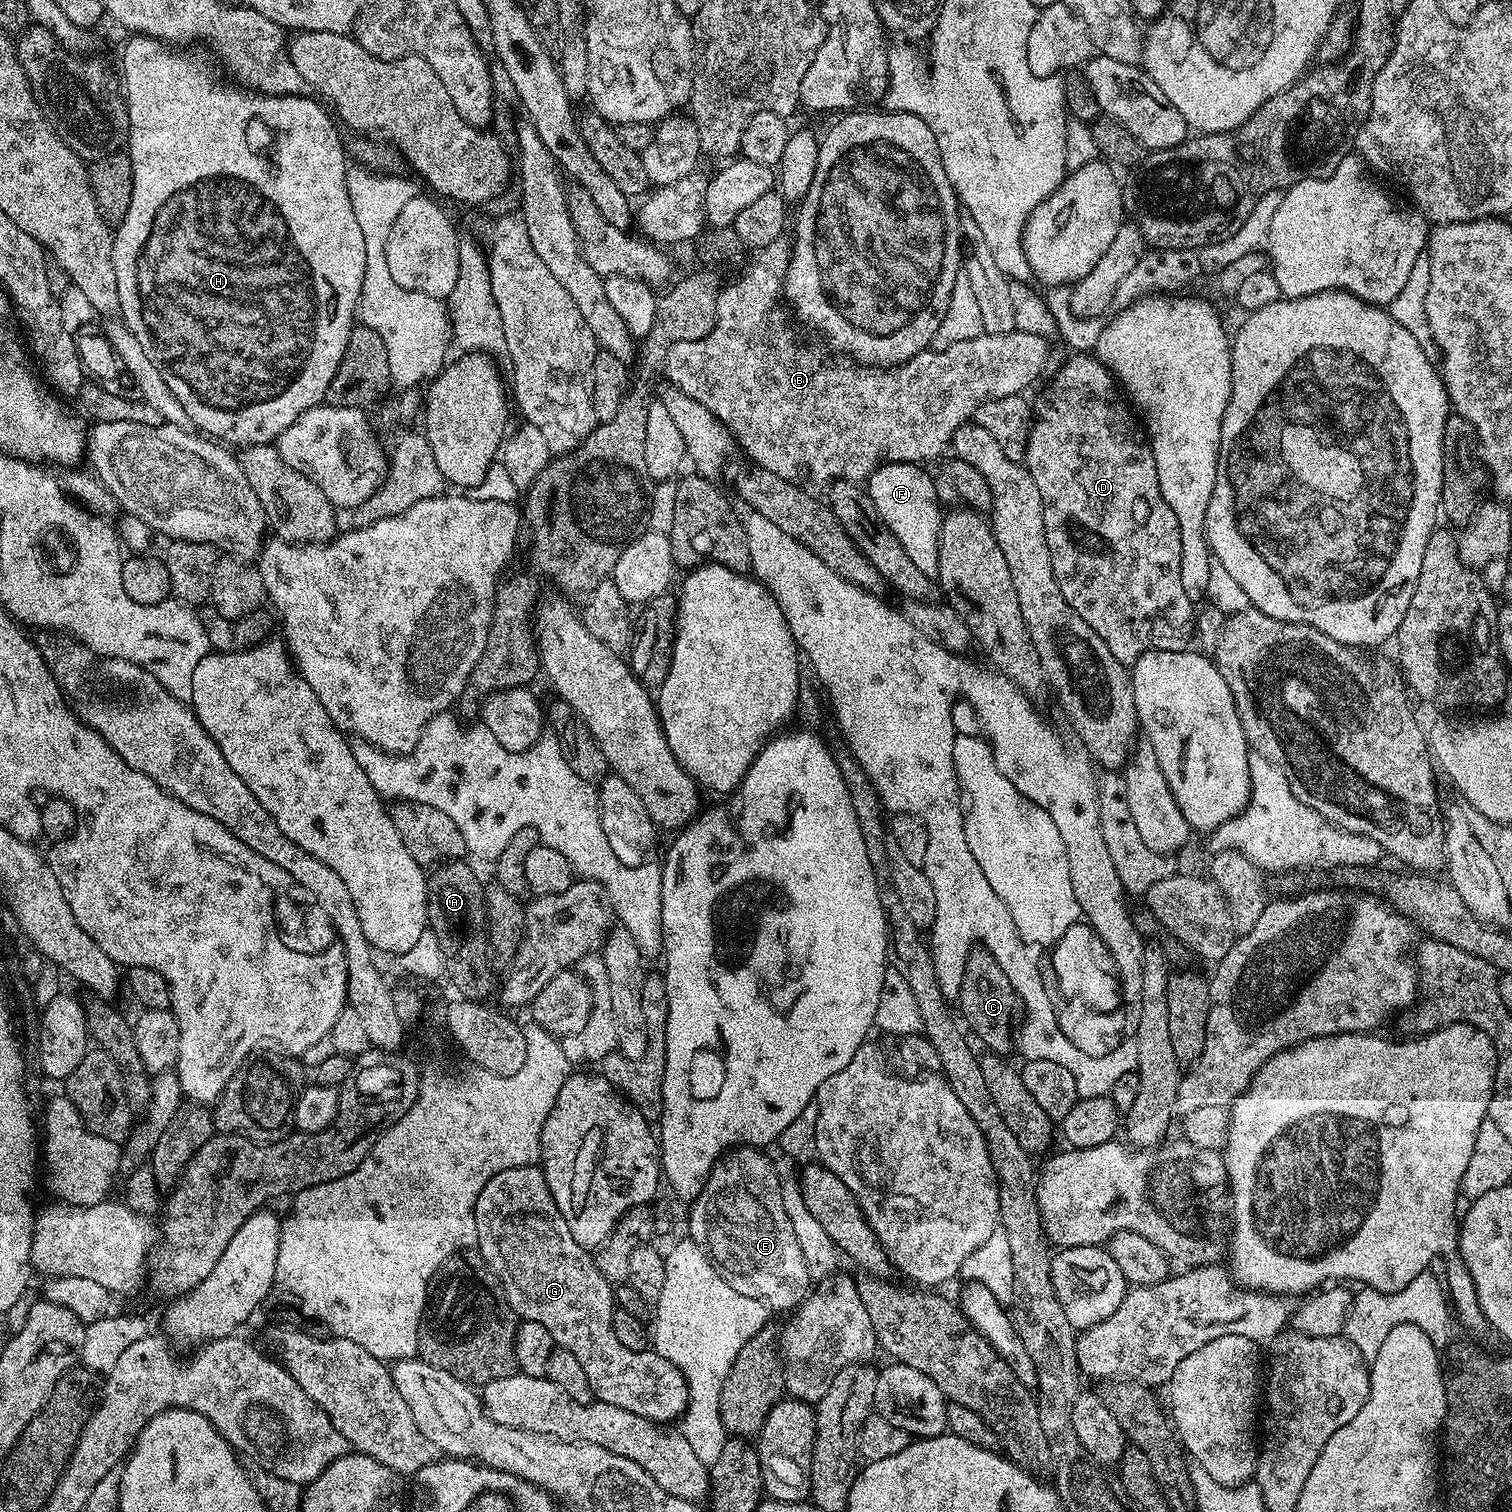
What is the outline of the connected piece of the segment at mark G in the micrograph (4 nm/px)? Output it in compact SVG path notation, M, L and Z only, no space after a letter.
M518 1166L502 1170L486 1182L483 1193L476 1199L476 1248L496 1275L496 1281L517 1317L542 1322L557 1346L570 1350L570 1354L578 1358L582 1370L586 1370L586 1378L590 1378L593 1397L599 1403L622 1406L622 1410L661 1422L676 1422L683 1417L688 1406L688 1381L684 1379L684 1373L656 1351L626 1350L626 1346L614 1338L613 1285L602 1278L593 1253L574 1242L574 1234L570 1234L570 1226L566 1226L562 1210L558 1210L554 1194L550 1194L550 1186L546 1186L543 1168Z

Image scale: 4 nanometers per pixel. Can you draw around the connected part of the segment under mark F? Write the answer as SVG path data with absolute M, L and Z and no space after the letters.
M881 463L869 474L866 491L874 502L874 510L890 526L890 534L898 538L902 550L910 557L910 562L922 570L922 574L933 578L938 574L938 538L942 519L942 501L937 481L932 481L918 464Z

